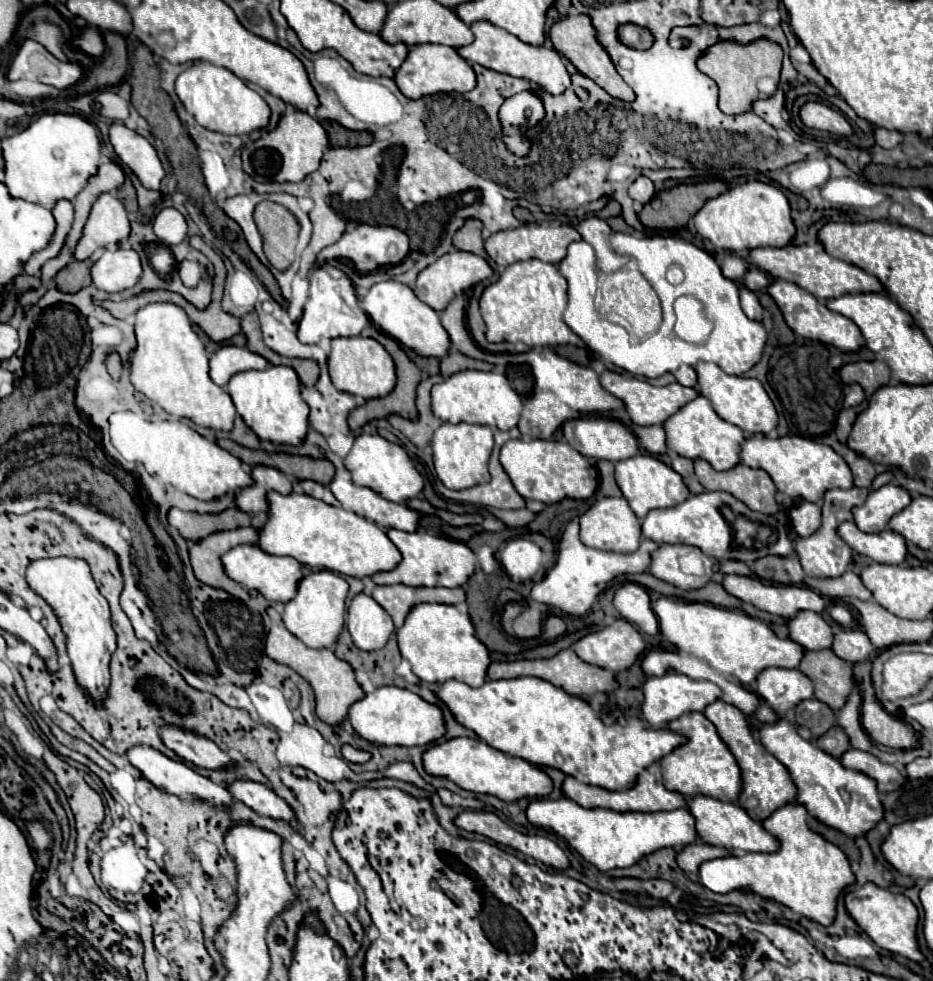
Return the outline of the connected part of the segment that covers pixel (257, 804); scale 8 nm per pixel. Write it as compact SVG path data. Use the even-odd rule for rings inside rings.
M236 779L230 785L224 783L224 787L230 791L230 795L250 809L254 809L260 815L272 817L272 819L284 819L288 823L294 823L294 811L288 807L284 799L280 799L268 785L256 783L256 781L246 781L246 779Z

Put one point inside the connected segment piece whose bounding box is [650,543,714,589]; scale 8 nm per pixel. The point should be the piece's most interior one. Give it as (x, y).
(665, 566)

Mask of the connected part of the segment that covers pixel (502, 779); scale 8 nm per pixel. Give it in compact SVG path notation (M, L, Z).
M458 737L432 745L424 753L424 767L430 775L440 775L454 781L458 787L472 793L488 793L502 801L518 801L522 797L546 797L552 793L552 779L536 765L502 753L488 743L472 737Z

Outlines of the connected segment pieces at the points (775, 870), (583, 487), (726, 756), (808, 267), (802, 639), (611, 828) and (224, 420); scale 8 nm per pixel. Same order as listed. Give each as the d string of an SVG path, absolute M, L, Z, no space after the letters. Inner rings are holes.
M788 803L780 809L776 809L762 825L766 831L770 831L782 843L780 851L776 851L776 853L748 853L742 857L724 857L724 859L706 861L700 865L700 873L698 873L700 883L714 893L728 893L734 889L752 889L760 897L774 899L774 901L790 907L792 911L796 911L812 921L818 921L820 925L832 925L832 921L836 917L838 895L844 887L852 885L856 881L856 877L850 869L850 863L848 863L844 851L840 847L836 847L834 843L826 841L822 835L814 833L806 825L806 817L808 817L806 807L800 803Z
M514 439L508 441L500 451L500 463L510 475L516 491L524 499L542 501L546 505L558 503L566 497L570 499L590 499L598 487L598 471L590 461L562 441L544 441L544 439Z
M684 713L680 719L668 725L672 731L688 737L686 745L676 747L670 755L666 755L662 765L664 787L668 791L676 791L682 795L708 795L720 801L734 801L742 791L742 773L740 767L728 749L728 745L720 739L714 723L704 713Z
M822 243L820 245L802 245L802 247L786 245L780 249L760 247L760 249L750 251L750 259L760 269L768 271L772 277L792 281L798 287L812 293L820 301L828 301L828 299L834 299L834 297L840 297L846 293L882 293L884 291L882 283L874 275L862 271L856 265L850 265L846 261L840 261L840 259L828 255Z
M800 613L800 617L794 617L788 621L790 639L800 643L804 649L830 649L832 647L832 629L830 625L818 615L818 613Z
M536 799L528 805L528 821L540 827L550 827L570 848L574 847L588 863L600 871L614 867L630 867L640 861L642 855L654 853L664 847L684 847L696 841L698 833L694 817L686 807L674 811L625 812L610 809L584 809L576 801L562 799Z
M150 303L136 313L138 347L132 355L132 383L164 411L186 417L200 427L232 431L236 407L230 395L208 375L208 353L192 329L186 311L174 303Z

